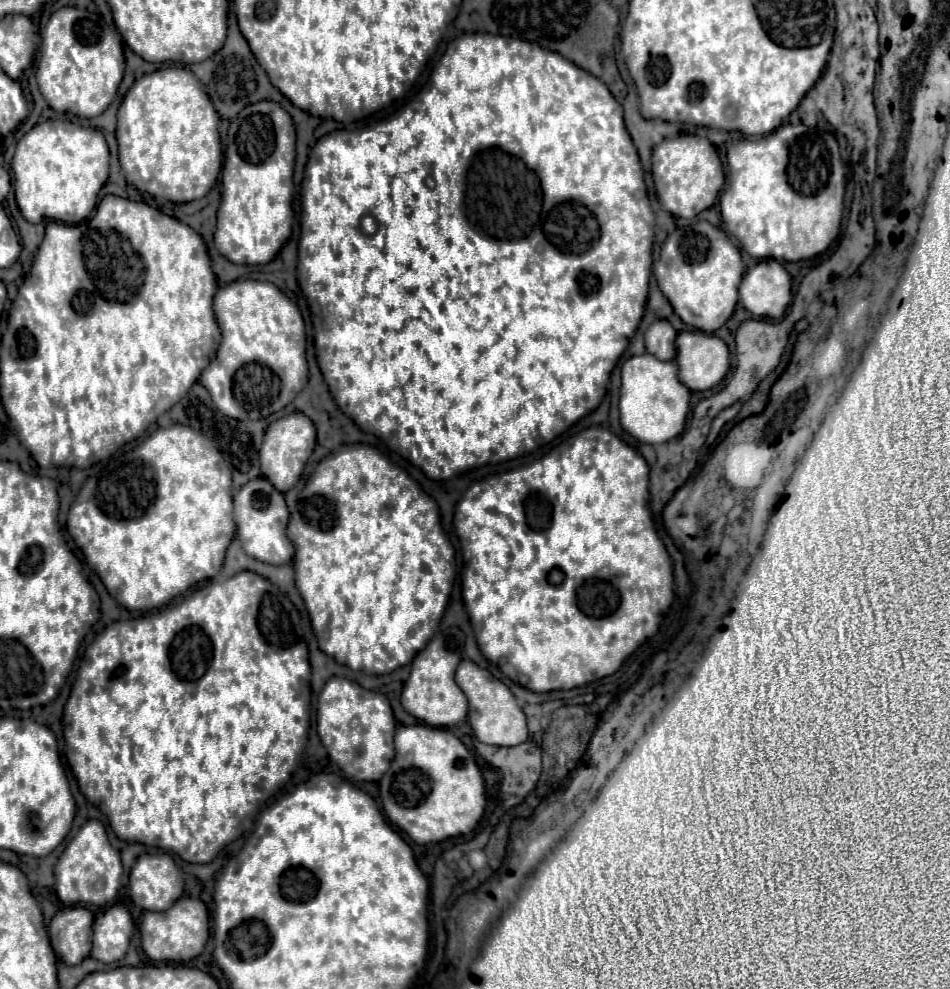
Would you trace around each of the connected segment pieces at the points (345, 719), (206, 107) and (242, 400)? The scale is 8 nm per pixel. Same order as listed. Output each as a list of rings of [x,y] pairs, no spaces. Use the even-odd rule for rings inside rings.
[[[330,678],[318,696],[318,736],[330,758],[352,780],[376,782],[394,758],[396,718],[384,694],[362,688],[346,678]],[[386,736],[386,748],[384,748]]]
[[[162,68],[142,76],[126,92],[118,110],[116,138],[120,146],[120,166],[128,182],[140,192],[148,192],[154,198],[166,198],[172,202],[192,202],[210,192],[216,184],[222,168],[222,144],[218,134],[220,116],[206,96],[202,84],[190,70]]]
[[[236,280],[232,284],[222,286],[216,292],[214,312],[218,318],[218,326],[222,330],[222,342],[220,342],[216,360],[202,372],[200,384],[210,392],[210,398],[218,406],[218,410],[236,420],[258,420],[258,418],[266,418],[268,414],[278,412],[284,406],[288,406],[308,380],[306,332],[304,332],[304,320],[298,314],[298,306],[290,302],[270,282]]]

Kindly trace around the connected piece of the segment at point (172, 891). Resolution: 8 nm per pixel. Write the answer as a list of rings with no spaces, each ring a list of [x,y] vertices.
[[[142,854],[130,870],[130,898],[144,910],[166,910],[182,892],[182,874],[168,854]]]

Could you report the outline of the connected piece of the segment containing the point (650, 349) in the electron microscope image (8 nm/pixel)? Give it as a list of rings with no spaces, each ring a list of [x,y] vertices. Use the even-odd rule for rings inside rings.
[[[668,320],[654,322],[648,328],[644,340],[646,340],[646,352],[648,354],[656,356],[662,362],[674,360],[674,356],[676,356],[676,344],[674,344],[676,330],[672,328],[672,324]]]

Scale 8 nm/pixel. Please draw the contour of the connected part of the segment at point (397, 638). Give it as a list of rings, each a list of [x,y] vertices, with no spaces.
[[[348,444],[340,446],[338,450],[334,450],[332,454],[328,454],[328,456],[318,464],[318,468],[314,470],[312,478],[308,480],[306,488],[304,488],[302,494],[300,494],[298,510],[300,510],[300,514],[298,514],[300,518],[292,518],[292,522],[288,524],[288,536],[290,536],[290,540],[292,540],[294,546],[296,546],[296,556],[294,556],[296,586],[298,586],[300,594],[302,594],[302,598],[304,598],[304,604],[306,604],[306,608],[308,608],[308,614],[310,614],[310,620],[312,620],[312,628],[314,628],[314,632],[316,632],[316,638],[318,638],[320,648],[322,648],[328,656],[332,656],[336,662],[340,662],[340,664],[344,664],[344,666],[348,666],[348,668],[352,668],[352,670],[364,670],[366,674],[388,674],[388,672],[392,672],[392,670],[396,670],[396,668],[402,668],[402,666],[410,664],[412,658],[414,658],[414,654],[416,654],[418,650],[422,650],[422,648],[428,644],[428,640],[432,638],[434,628],[440,624],[440,620],[442,620],[442,616],[444,616],[444,610],[446,610],[446,604],[448,604],[450,590],[452,590],[452,580],[454,580],[454,550],[452,550],[452,544],[448,542],[448,538],[442,534],[442,528],[440,528],[440,514],[438,514],[438,504],[436,504],[430,496],[428,496],[428,498],[424,496],[424,492],[420,490],[420,486],[412,480],[411,476],[408,476],[408,472],[405,472],[402,468],[392,463],[385,455],[376,450],[376,448],[364,444]]]

